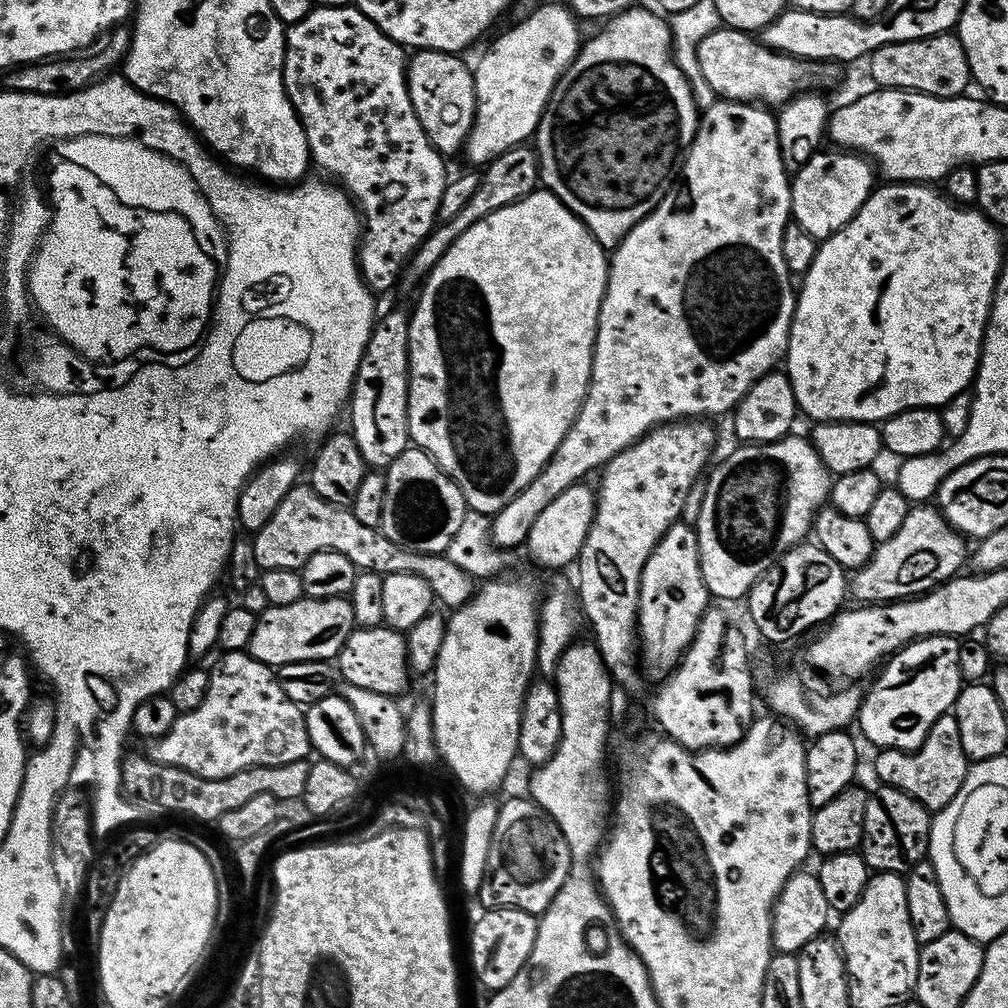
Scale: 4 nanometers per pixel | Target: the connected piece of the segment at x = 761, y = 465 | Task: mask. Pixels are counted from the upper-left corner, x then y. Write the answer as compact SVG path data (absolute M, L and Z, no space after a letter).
M789 434L765 444L741 443L716 469L713 467L703 481L706 498L694 522L700 547L700 569L709 593L720 600L747 597L752 583L760 577L780 555L801 543L813 527L818 509L830 496L830 473L818 458L811 439L804 440Z

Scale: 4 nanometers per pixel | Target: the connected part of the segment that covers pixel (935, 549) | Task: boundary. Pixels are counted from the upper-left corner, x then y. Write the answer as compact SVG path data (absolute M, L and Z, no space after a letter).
M912 506L894 538L876 544L872 557L850 576L850 596L856 602L895 602L931 592L937 584L953 579L966 564L965 537L951 528L936 506Z

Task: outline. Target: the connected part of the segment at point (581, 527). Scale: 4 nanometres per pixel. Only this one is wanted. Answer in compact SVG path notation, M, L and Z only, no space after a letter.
M584 482L571 484L546 506L546 510L538 514L530 526L526 548L542 567L564 570L571 560L573 563L579 557L596 513L596 492L588 489L586 485Z

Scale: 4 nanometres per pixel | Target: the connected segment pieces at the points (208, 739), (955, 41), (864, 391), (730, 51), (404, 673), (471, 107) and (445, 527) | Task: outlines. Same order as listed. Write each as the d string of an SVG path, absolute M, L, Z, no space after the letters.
M225 651L221 656L221 660L218 661L216 665L211 665L206 698L202 698L202 702L198 706L194 706L194 710L179 713L174 723L170 726L170 730L166 730L166 734L161 736L159 740L151 741L151 758L160 764L180 767L182 770L190 771L191 774L200 775L206 779L224 779L238 771L246 771L248 768L278 767L280 764L301 763L301 761L305 759L303 756L306 755L307 752L310 752L308 723L304 721L304 708L294 701L291 701L290 698L283 693L282 686L277 680L277 673L273 671L269 665L258 662L254 657L248 655L247 651Z
M955 34L943 36L931 36L914 42L894 42L883 44L878 50L866 60L867 72L873 76L873 80L880 88L901 88L907 92L921 92L927 96L963 96L967 84L970 84L970 73L968 71L968 59L960 45L960 38Z
M884 182L880 188L877 187L868 195L868 200L854 214L854 218L848 224L838 228L833 236L828 237L817 247L816 257L808 271L803 273L802 280L804 285L799 285L798 295L796 296L796 309L792 312L792 325L788 335L788 351L786 353L786 375L792 384L794 398L796 399L797 409L809 416L809 421L823 422L826 420L867 420L869 422L887 421L889 418L903 412L905 408L936 408L945 406L955 398L960 392L965 391L973 383L976 369L980 366L980 347L984 344L984 328L988 325L988 315L992 309L992 299L996 293L996 283L1000 277L1000 265L1005 263L1004 248L1000 245L1001 229L993 224L983 212L972 206L957 206L948 198L943 191L935 192L931 183L905 183L905 182Z
M722 26L700 41L698 64L717 97L764 106L779 106L801 91L832 90L840 85L844 70L835 61L800 60L754 42L743 30Z
M387 626L380 628L357 627L346 638L338 657L338 676L344 684L362 686L378 694L393 698L408 684L410 671L407 658L407 642L403 631Z
M417 49L405 67L408 93L415 116L432 146L448 158L465 147L465 140L476 118L473 71L460 59L457 53Z
M415 446L402 450L388 464L384 477L386 498L382 502L379 532L408 552L435 556L447 553L454 534L470 511L458 485L437 466L430 453Z

